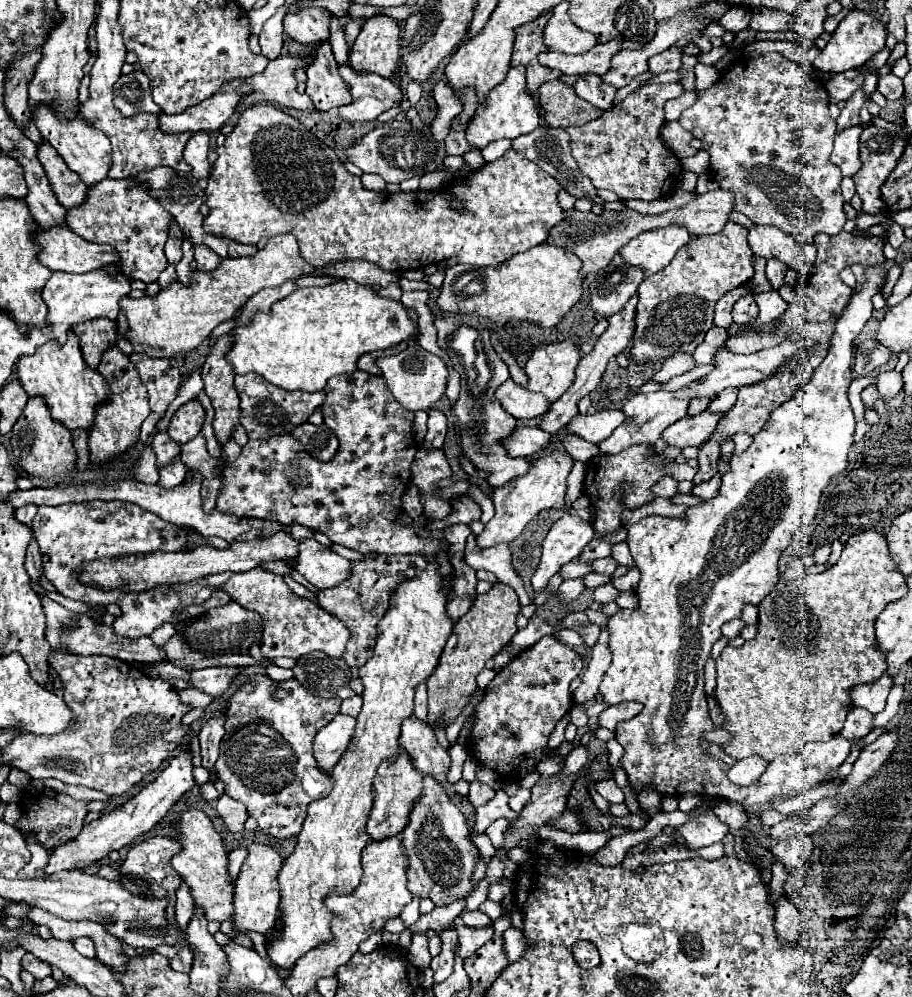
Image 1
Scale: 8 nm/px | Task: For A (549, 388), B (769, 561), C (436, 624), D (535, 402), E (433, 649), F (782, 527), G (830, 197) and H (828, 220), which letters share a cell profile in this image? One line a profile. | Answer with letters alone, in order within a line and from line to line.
A
B F
C E
D
G H

